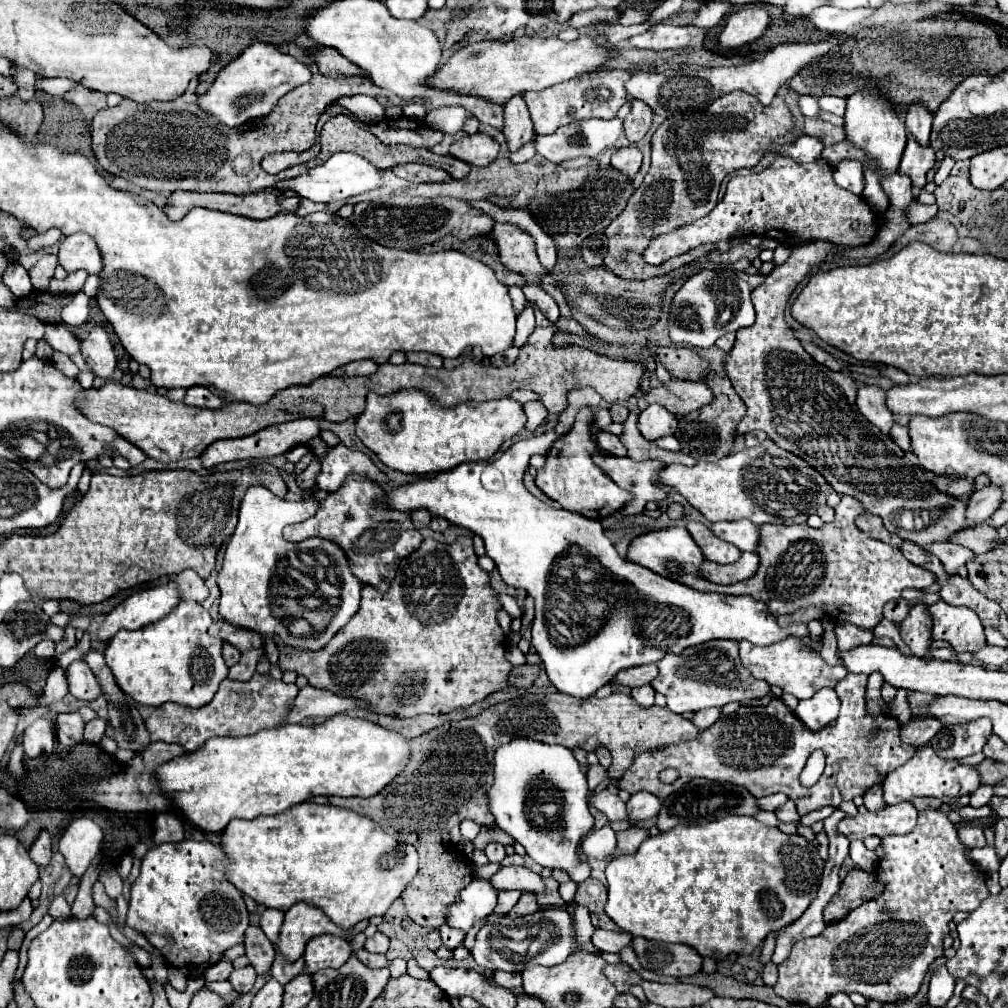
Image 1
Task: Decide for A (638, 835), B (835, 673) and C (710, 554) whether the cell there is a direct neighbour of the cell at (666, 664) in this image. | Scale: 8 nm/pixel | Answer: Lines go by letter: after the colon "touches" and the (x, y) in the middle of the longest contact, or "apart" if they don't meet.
A: apart
B: touches (748, 669)
C: apart

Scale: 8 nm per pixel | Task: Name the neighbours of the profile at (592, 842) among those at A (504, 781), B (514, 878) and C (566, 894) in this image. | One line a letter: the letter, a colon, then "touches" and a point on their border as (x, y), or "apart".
A: touches (583, 836)
B: apart
C: apart

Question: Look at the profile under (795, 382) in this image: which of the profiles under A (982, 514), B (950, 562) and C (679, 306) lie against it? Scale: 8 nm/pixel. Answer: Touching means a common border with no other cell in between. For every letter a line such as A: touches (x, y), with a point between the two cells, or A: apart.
A: touches (965, 514)
B: touches (935, 541)
C: touches (754, 312)

